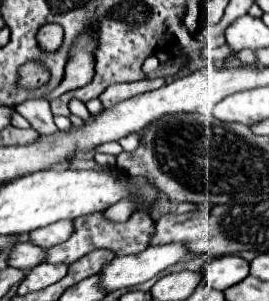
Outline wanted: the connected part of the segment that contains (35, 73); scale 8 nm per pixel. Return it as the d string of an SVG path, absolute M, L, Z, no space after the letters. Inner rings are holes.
M27 63L19 69L19 83L23 87L39 87L49 81L49 71L39 63Z

